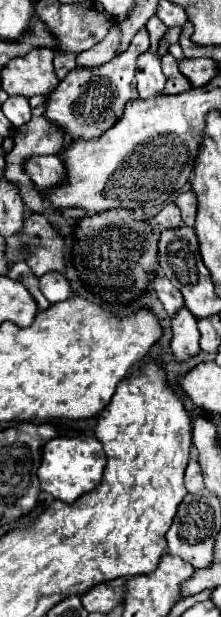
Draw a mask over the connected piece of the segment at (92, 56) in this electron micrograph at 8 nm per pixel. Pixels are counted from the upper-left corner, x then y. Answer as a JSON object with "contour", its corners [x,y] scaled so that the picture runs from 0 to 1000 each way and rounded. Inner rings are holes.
{"contour":[[[511,39],[493,55],[457,68],[439,68],[421,78],[348,91],[348,107],[457,107],[502,94],[520,94],[538,75],[548,75],[548,49],[529,39]]]}

